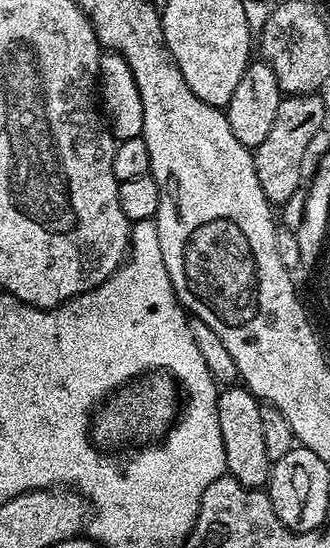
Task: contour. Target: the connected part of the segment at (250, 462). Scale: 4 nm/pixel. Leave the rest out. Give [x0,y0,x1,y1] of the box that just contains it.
[217,383,271,489]

